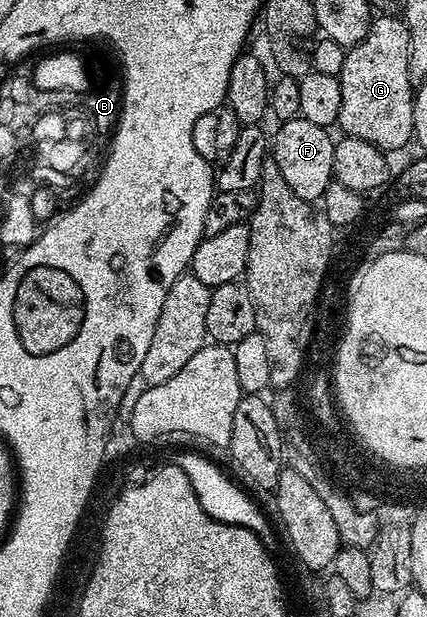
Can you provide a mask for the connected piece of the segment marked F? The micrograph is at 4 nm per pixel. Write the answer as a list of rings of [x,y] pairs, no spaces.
[[[303,117],[292,118],[280,123],[276,127],[277,135],[274,133],[271,138],[271,157],[275,164],[279,164],[279,172],[283,172],[283,180],[291,187],[291,192],[299,196],[304,202],[316,203],[324,199],[327,188],[333,181],[333,161],[335,160],[335,138],[329,135],[330,131],[319,124],[311,124],[311,120]]]

